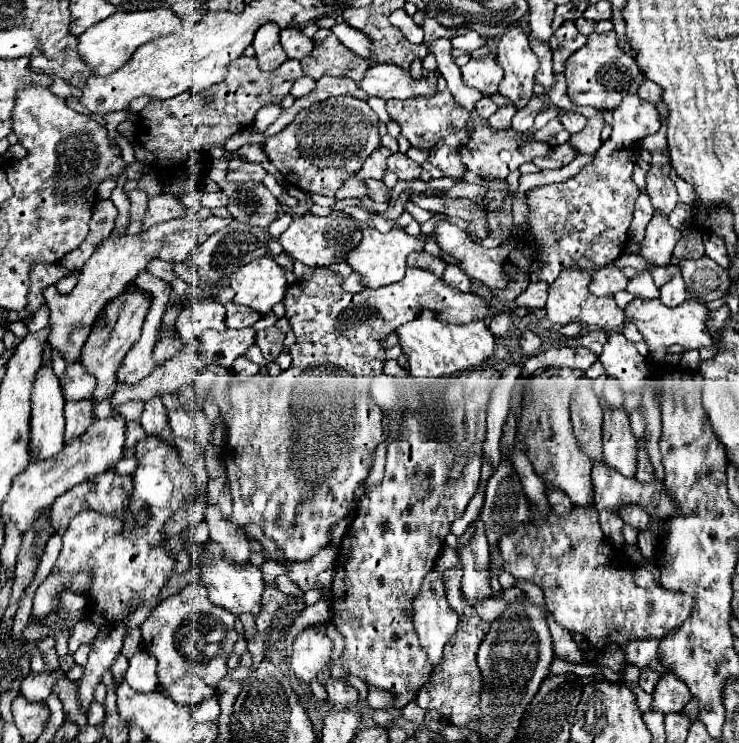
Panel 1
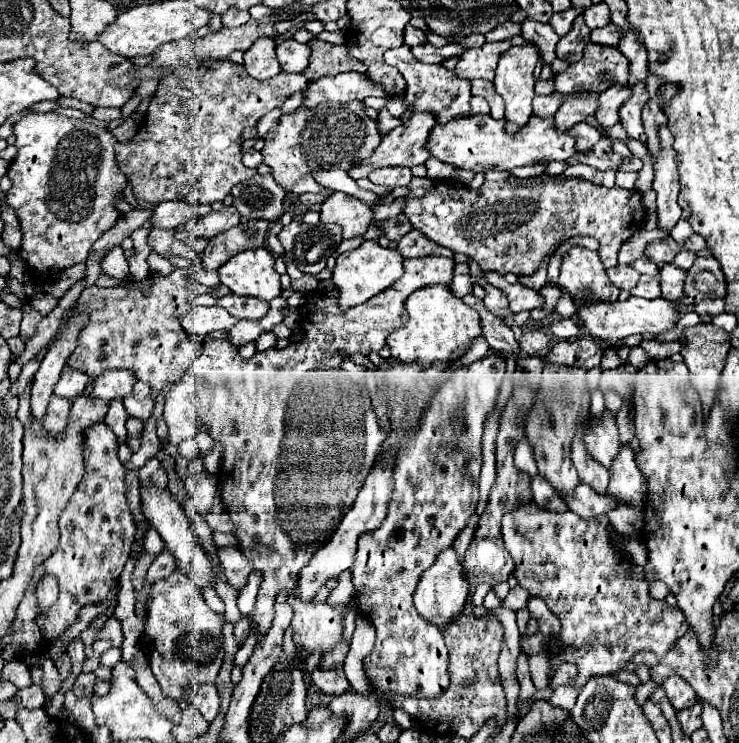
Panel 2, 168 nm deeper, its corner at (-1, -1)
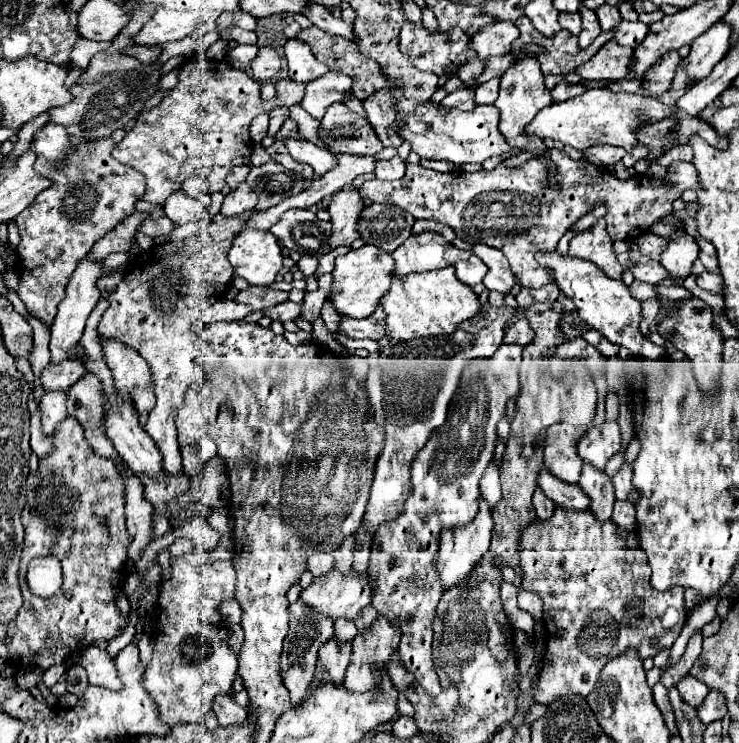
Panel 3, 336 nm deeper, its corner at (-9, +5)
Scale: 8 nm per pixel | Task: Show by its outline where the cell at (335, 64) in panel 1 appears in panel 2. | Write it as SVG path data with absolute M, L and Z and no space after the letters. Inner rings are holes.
M315 37L309 41L309 47L311 47L311 59L309 67L303 71L303 75L309 81L315 81L325 75L339 75L343 71L365 73L365 65L361 61L355 61L347 53L345 45L331 45Z

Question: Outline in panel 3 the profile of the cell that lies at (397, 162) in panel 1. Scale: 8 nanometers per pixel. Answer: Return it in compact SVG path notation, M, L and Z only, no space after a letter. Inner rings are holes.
M393 157L389 161L377 161L375 163L375 175L383 181L395 181L401 179L405 173L405 161L401 157Z

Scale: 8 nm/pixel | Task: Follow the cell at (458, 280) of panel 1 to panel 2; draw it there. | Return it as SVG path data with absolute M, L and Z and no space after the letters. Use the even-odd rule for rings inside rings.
M457 263L455 265L455 277L451 281L451 291L455 297L465 297L471 293L471 275L469 275L469 265L467 263Z

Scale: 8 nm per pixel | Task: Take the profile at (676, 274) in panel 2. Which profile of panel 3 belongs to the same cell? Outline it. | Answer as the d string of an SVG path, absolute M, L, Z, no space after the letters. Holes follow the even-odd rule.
M691 235L675 237L671 239L667 251L661 255L661 263L663 267L667 267L667 271L671 271L671 275L685 279L687 275L691 275L693 261L697 259L697 255L699 247Z

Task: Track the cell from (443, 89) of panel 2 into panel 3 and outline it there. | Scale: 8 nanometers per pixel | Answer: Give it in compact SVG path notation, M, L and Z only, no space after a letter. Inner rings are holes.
M411 23L403 25L401 35L399 35L399 49L419 67L421 71L431 71L437 77L447 77L451 79L457 71L457 67L465 65L469 59L473 59L477 53L469 47L469 37L461 29L451 29L449 33L427 33L425 27L415 27Z

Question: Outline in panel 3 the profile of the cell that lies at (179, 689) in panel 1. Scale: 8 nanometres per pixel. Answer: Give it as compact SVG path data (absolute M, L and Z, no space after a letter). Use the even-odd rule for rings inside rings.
M217 695L213 699L213 713L219 719L219 725L235 725L247 719L247 709L237 705L231 695Z

